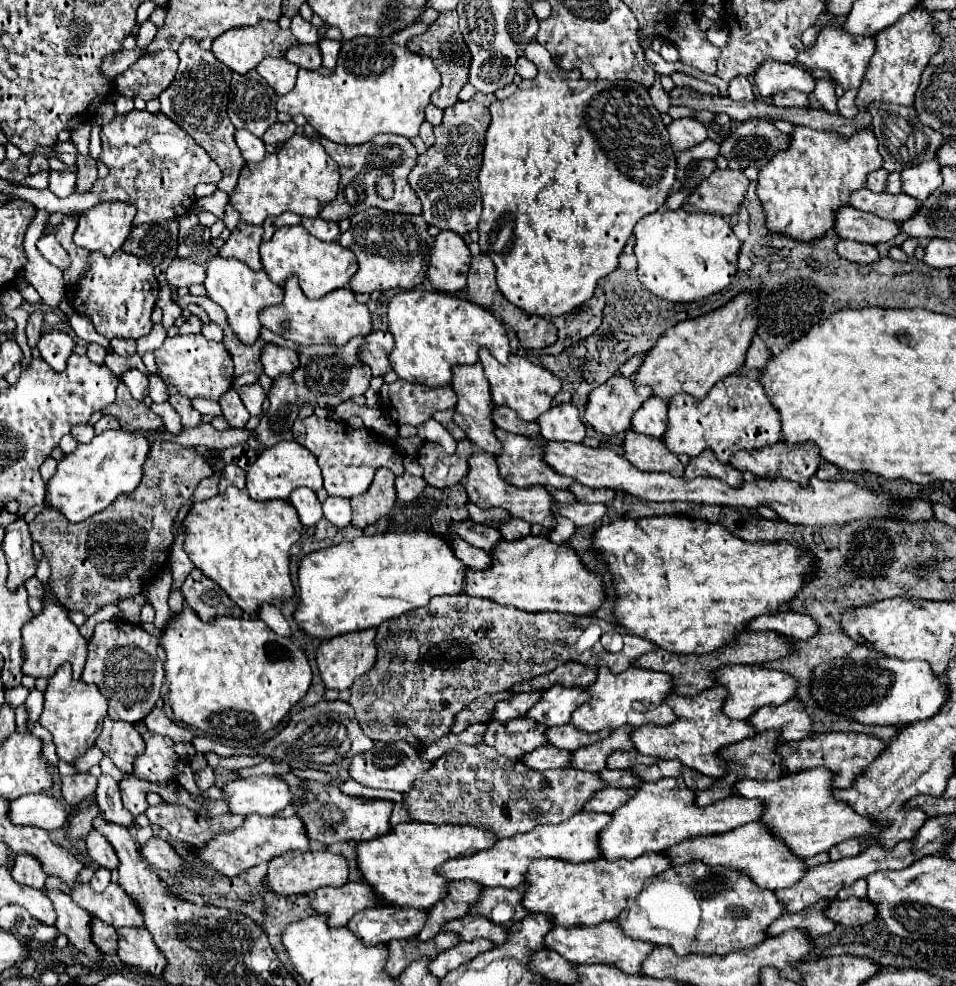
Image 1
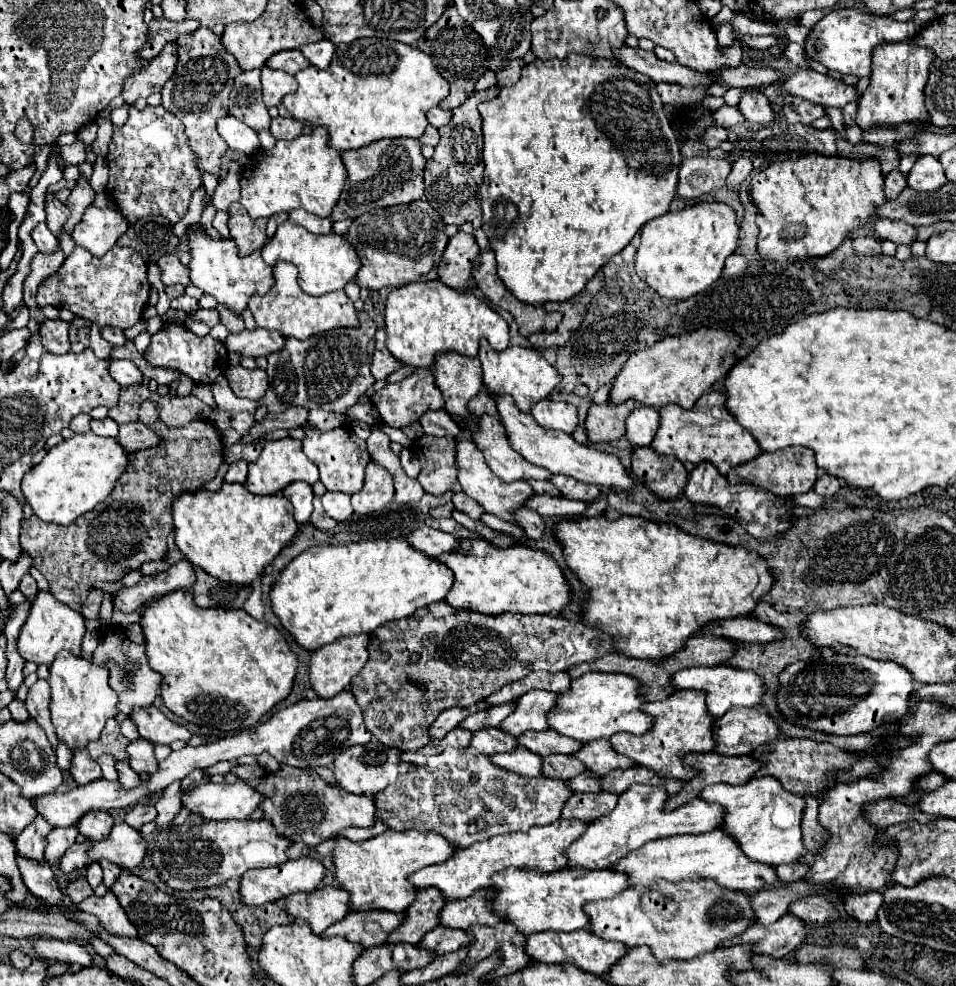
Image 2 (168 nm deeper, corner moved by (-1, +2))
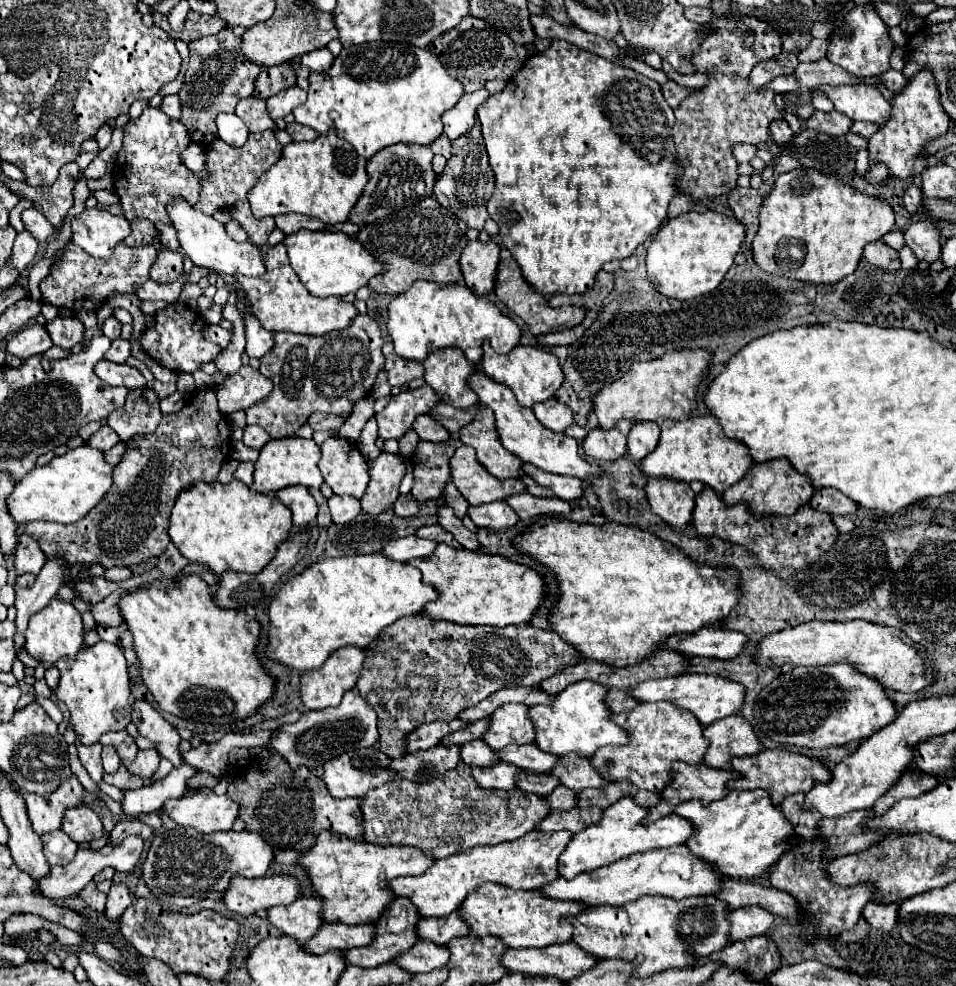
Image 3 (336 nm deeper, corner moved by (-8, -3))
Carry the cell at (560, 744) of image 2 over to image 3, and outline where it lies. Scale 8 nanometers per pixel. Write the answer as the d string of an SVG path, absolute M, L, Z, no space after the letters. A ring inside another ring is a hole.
M536 743L508 745L498 751L498 757L506 763L512 763L524 771L534 771L534 773L548 773L552 769L552 763L560 759L558 755L548 755L546 751L540 751Z

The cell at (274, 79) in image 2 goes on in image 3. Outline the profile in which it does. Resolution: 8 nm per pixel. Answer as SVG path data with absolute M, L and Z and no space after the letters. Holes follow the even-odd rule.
M292 85L284 91L280 91L280 95L274 95L272 99L266 101L268 105L268 115L272 119L278 119L278 117L286 117L288 113L292 113L294 107L302 105L306 101L306 91L300 89L298 85Z

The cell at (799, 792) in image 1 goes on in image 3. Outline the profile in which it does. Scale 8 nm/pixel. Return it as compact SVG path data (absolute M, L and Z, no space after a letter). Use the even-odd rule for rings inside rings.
M764 789L754 791L730 791L724 799L710 805L684 801L674 809L676 815L688 819L696 833L688 839L688 847L694 855L712 863L718 873L734 879L758 877L768 867L780 861L780 855L790 851L798 843L794 825L786 819L780 805L772 803L772 797Z

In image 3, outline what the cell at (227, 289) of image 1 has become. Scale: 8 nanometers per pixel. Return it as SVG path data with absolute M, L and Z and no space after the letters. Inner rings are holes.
M174 199L168 205L168 215L172 219L174 229L178 231L178 241L182 245L182 251L186 253L186 257L192 259L192 263L196 267L204 267L222 275L246 275L246 277L258 277L264 275L264 259L262 259L262 251L250 243L238 243L234 241L222 223L218 223L216 219L196 211L194 207L190 207L184 199Z

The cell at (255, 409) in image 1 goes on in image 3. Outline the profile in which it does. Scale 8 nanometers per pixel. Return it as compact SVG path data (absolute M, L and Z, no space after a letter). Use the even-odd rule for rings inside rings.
M250 365L240 367L236 375L226 377L226 381L216 389L218 407L224 415L230 415L238 409L248 409L272 391L272 381L264 377L258 369Z

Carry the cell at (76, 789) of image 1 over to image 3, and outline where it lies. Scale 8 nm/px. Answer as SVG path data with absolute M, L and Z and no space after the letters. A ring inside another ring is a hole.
M76 739L76 747L78 747L78 757L80 757L84 769L88 771L88 775L92 777L94 783L100 783L102 777L104 777L104 771L102 771L102 759L100 759L102 745L100 745L100 743L94 743L94 745L82 745L80 739Z

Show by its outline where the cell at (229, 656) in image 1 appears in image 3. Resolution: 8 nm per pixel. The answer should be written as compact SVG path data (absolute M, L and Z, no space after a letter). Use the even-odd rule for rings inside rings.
M198 575L178 579L180 587L176 589L170 579L162 579L120 599L122 617L134 635L134 649L142 667L142 681L158 701L160 709L166 713L214 727L240 727L276 693L276 677L264 669L260 657L256 655L260 643L260 623L244 611L220 609L212 601L208 585Z

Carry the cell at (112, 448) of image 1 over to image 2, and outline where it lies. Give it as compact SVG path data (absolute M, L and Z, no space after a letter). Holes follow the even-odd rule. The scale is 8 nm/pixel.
M93 432L75 434L53 446L47 456L23 476L21 490L39 520L69 524L111 494L125 466L129 466L127 452L119 446L117 438L101 438Z

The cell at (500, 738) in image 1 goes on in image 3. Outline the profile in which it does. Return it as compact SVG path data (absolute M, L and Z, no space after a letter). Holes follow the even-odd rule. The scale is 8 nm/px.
M474 739L462 745L462 761L468 765L494 765L496 763L496 751L492 751L488 747L488 743L484 743L484 739Z

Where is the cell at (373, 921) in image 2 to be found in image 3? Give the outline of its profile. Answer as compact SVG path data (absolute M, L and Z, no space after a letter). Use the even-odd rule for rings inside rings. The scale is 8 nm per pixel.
M326 923L306 945L304 949L316 955L328 953L330 949L348 949L348 947L366 947L366 943L372 943L372 935L376 933L374 923L364 923L364 925L346 925L346 923Z

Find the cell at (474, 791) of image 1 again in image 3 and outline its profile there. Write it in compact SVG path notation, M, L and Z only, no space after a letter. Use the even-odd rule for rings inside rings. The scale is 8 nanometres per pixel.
M466 763L428 783L410 783L396 777L392 783L374 787L360 799L364 817L364 841L376 845L412 845L432 859L444 859L478 845L514 841L534 831L550 815L550 803L542 795L520 789L484 791L476 787Z

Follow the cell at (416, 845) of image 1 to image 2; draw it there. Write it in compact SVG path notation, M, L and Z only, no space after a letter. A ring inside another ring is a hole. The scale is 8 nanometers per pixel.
M385 830L365 842L351 842L345 836L337 836L331 856L335 864L335 880L339 882L339 888L349 892L349 910L401 912L415 898L415 890L409 886L407 876L435 862L445 862L453 856L453 852L455 846L449 846L449 842L445 842L445 838L437 838L437 834L421 834L417 830Z

